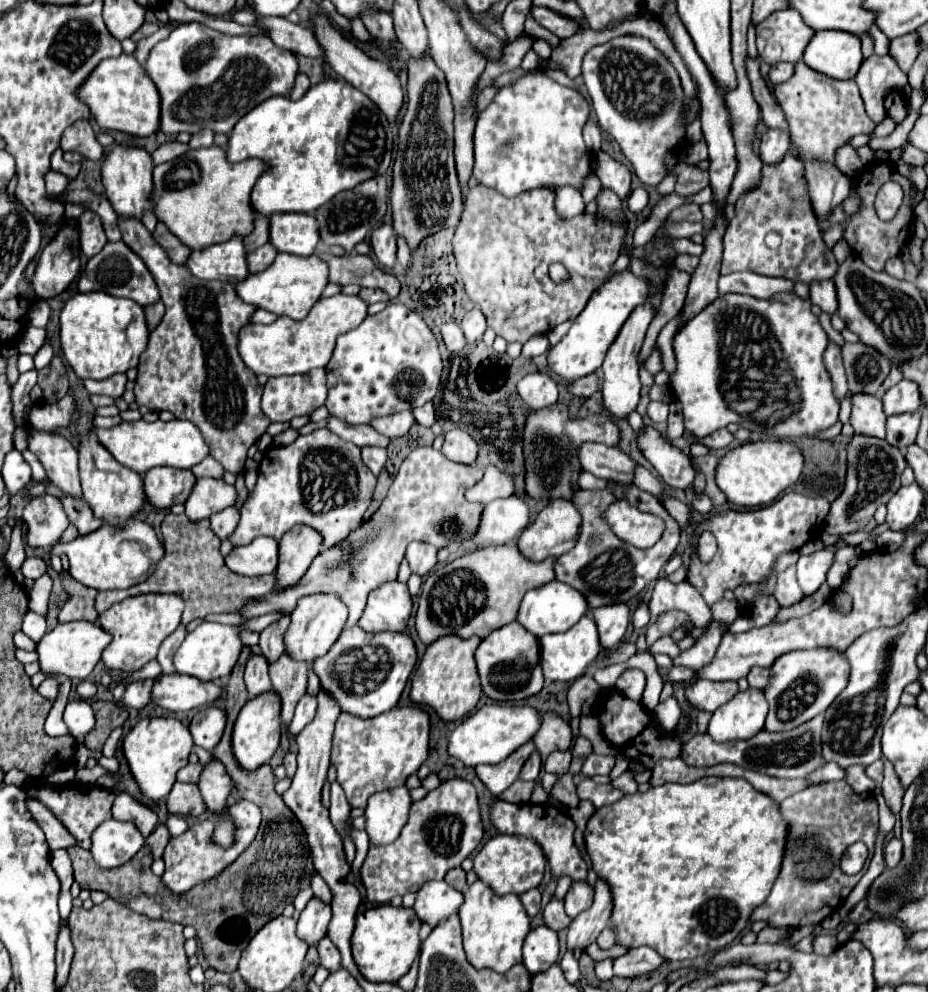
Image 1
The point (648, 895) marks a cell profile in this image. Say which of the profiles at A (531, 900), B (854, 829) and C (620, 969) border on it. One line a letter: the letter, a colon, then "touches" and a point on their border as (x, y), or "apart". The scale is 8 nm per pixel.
A: apart
B: touches (781, 864)
C: touches (650, 948)

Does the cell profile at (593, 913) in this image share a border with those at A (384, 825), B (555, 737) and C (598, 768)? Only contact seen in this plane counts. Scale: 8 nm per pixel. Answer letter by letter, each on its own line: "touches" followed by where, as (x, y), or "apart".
A: apart
B: apart
C: apart

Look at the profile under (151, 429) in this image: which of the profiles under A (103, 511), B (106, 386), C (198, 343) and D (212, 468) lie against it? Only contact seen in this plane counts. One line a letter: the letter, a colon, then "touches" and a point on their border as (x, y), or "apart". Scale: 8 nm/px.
A: touches (114, 456)
B: apart
C: touches (200, 431)
D: touches (200, 461)

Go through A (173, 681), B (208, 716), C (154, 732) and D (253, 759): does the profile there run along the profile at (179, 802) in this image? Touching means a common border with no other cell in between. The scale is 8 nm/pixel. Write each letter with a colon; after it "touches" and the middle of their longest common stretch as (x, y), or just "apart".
A: apart
B: apart
C: touches (170, 790)
D: apart

